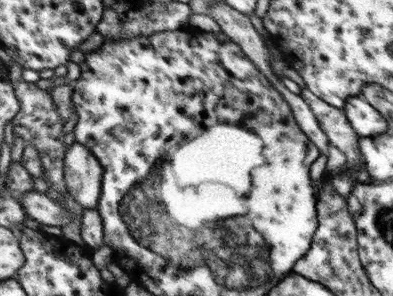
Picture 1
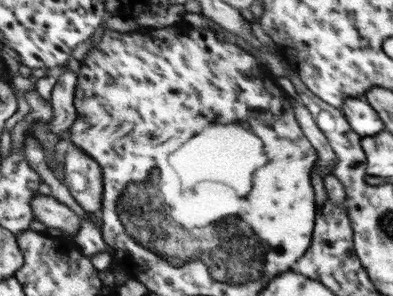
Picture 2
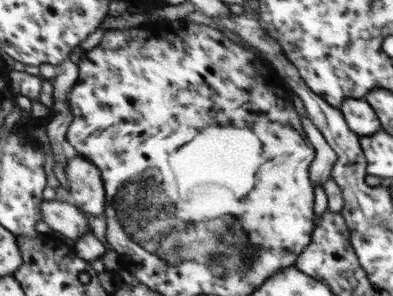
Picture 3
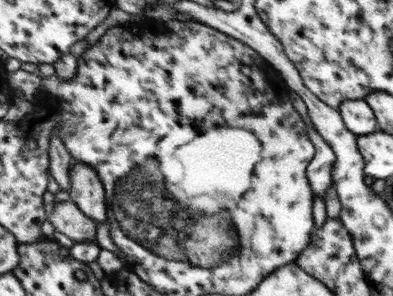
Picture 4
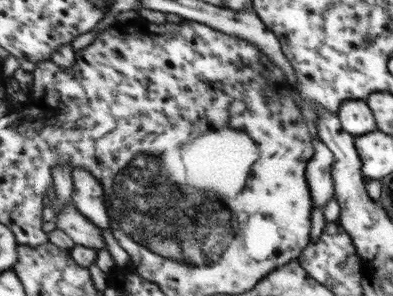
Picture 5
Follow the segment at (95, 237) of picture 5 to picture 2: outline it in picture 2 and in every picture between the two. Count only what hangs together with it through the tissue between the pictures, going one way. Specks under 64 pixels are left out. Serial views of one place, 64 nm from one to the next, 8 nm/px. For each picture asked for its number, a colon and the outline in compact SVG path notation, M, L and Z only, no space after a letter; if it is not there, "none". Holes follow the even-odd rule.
2: M41 194L35 196L31 208L33 208L35 220L45 224L47 230L55 228L55 230L59 230L61 234L65 234L69 238L73 238L81 230L83 220L71 208L67 208L65 204L57 202L51 196L41 196Z
3: M41 200L41 214L43 214L43 222L49 224L49 228L53 232L61 232L65 238L69 238L73 242L91 232L91 224L89 224L85 212L81 212L71 202Z
4: M57 198L53 204L53 210L47 218L53 228L61 234L65 234L67 238L73 240L73 244L97 244L97 228L95 228L95 220L87 218L77 204L69 202L67 198Z

